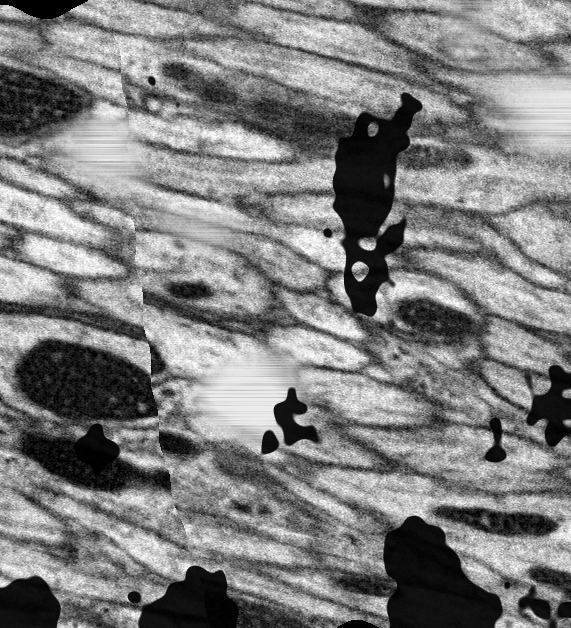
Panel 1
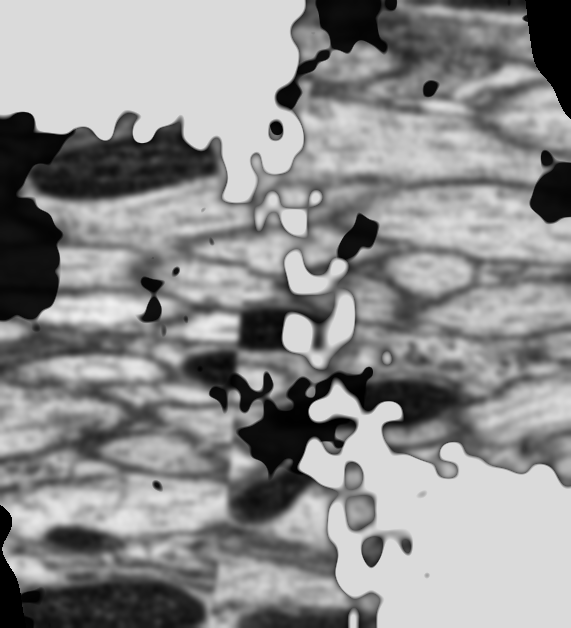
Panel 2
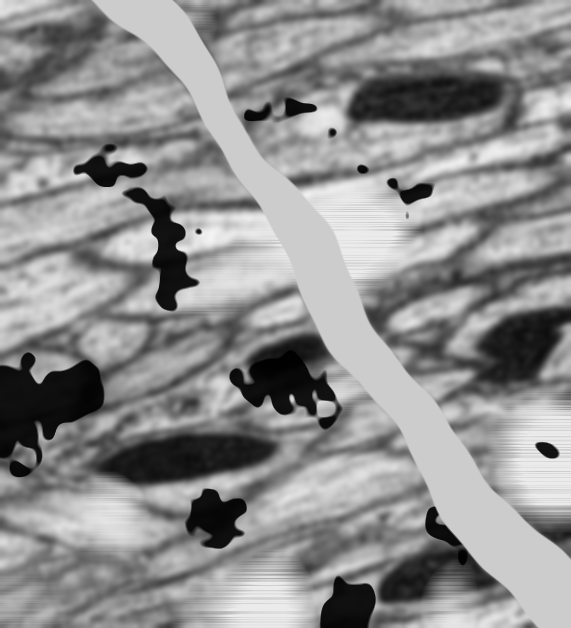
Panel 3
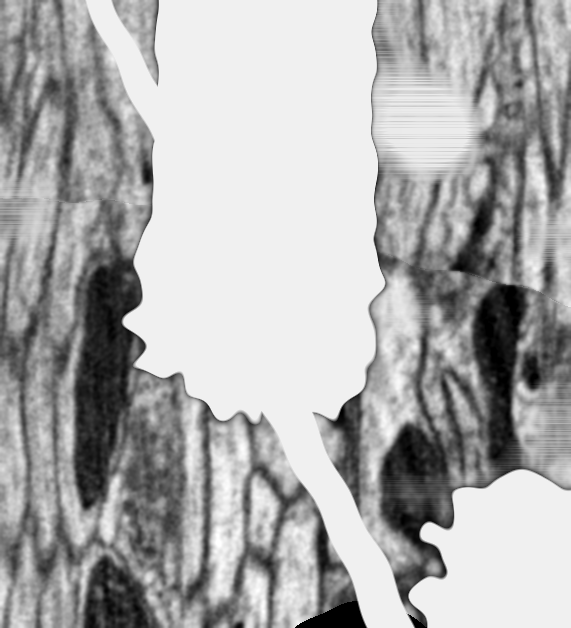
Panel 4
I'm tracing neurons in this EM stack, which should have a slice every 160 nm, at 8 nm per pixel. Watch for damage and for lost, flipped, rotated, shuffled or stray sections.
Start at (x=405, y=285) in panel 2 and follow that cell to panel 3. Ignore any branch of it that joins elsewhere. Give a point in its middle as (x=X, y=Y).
(x=108, y=344)

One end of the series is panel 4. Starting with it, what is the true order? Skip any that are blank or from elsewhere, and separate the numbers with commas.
4, 1, 3, 2

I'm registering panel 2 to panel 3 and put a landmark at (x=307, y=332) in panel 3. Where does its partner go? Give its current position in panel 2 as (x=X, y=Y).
(x=267, y=312)

